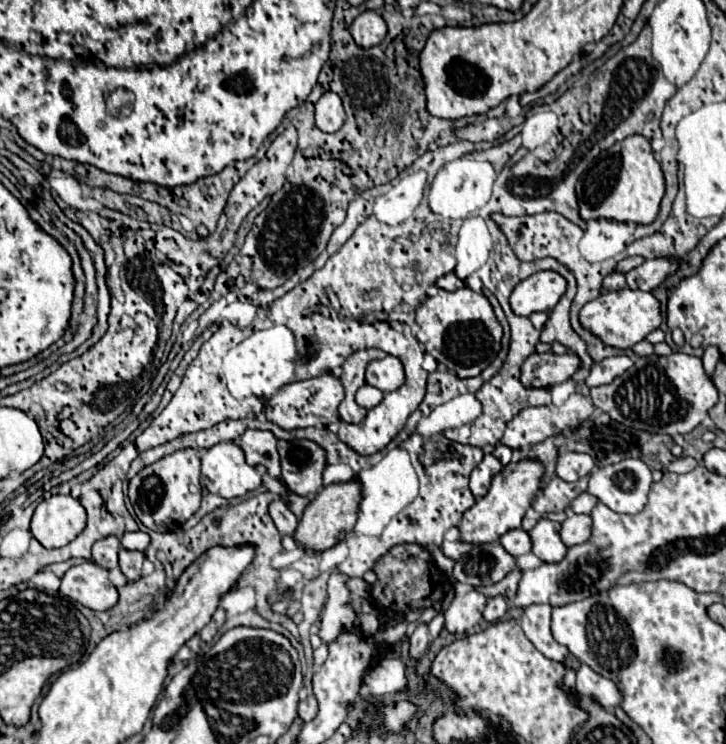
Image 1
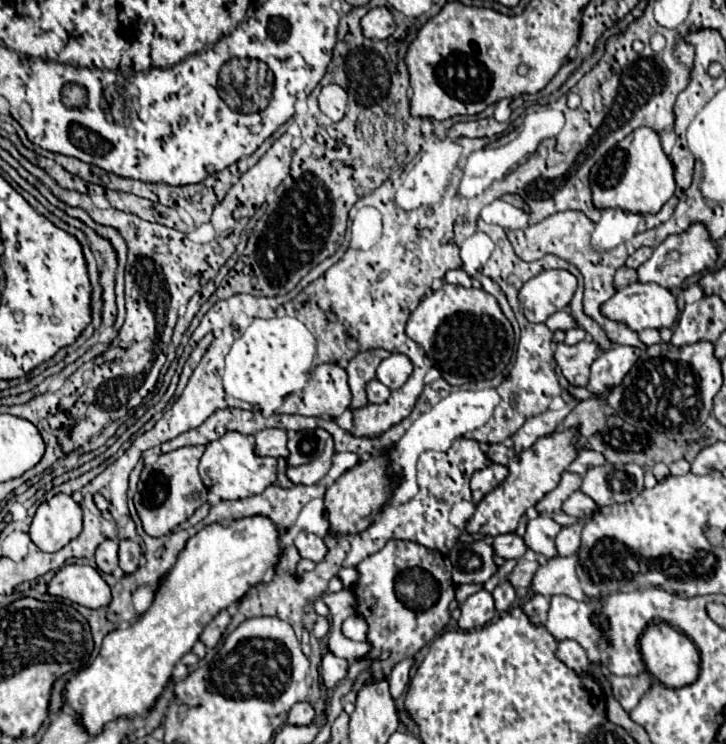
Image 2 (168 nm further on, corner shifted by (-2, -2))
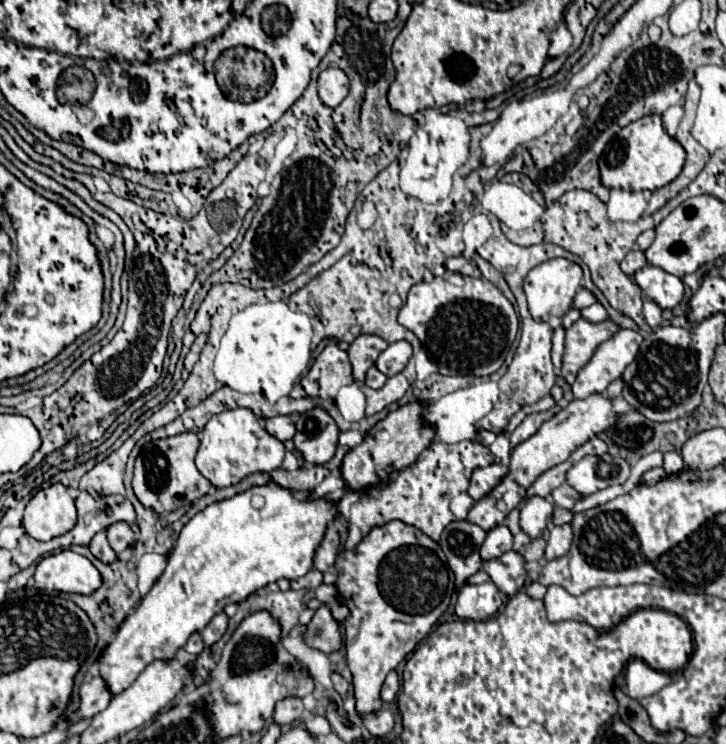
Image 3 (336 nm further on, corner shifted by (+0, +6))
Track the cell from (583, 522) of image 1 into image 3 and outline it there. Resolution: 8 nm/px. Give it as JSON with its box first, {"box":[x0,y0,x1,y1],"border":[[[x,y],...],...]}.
{"box":[545,524,573,560],"border":[[[561,524],[561,526],[553,526],[551,532],[547,534],[547,548],[545,548],[545,558],[553,560],[559,556],[565,556],[571,548],[571,540],[573,540],[573,530],[571,524]]]}

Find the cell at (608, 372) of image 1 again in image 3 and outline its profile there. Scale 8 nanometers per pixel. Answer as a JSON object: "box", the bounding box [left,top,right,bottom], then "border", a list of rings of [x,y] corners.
{"box":[573,330,643,398],"border":[[[619,330],[607,342],[599,344],[593,358],[579,370],[573,382],[575,398],[601,394],[611,382],[621,378],[623,370],[635,360],[643,336],[635,330]]]}

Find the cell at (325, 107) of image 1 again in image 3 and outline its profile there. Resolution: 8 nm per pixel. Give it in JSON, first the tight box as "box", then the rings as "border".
{"box":[319,68,349,108],"border":[[[327,68],[319,74],[319,98],[325,106],[337,108],[349,92],[349,80],[341,68]]]}

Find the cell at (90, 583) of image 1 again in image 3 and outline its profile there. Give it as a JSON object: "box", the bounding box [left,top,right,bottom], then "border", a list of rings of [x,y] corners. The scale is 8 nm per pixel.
{"box":[35,550,103,594],"border":[[[63,550],[51,554],[37,564],[35,588],[39,590],[59,590],[73,594],[93,594],[103,578],[99,570],[81,554]]]}

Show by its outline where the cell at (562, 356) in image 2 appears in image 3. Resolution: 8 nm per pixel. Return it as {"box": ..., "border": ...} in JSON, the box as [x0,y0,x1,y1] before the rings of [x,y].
{"box":[561,318,619,384],"border":[[[579,318],[571,328],[567,328],[567,336],[565,336],[565,354],[563,354],[563,368],[561,368],[561,376],[573,384],[575,374],[579,372],[579,368],[583,368],[583,364],[587,364],[587,360],[593,356],[595,348],[609,340],[619,328],[611,322],[599,322],[599,324],[591,324],[583,318]]]}

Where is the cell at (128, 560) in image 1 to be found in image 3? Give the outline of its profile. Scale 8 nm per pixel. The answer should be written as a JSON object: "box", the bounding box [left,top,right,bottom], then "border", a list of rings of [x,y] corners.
{"box":[107,522,133,554],"border":[[[119,522],[119,524],[113,524],[111,528],[107,528],[107,538],[109,538],[111,548],[119,554],[133,544],[133,530],[129,528],[129,524]]]}

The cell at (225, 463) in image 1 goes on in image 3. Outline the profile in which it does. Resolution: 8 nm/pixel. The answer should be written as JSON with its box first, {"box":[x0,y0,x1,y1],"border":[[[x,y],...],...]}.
{"box":[195,408,285,488],"border":[[[235,408],[213,416],[199,432],[199,440],[201,446],[195,458],[197,470],[217,488],[239,484],[255,472],[273,472],[281,468],[285,454],[285,446],[273,436],[267,436],[261,420],[247,408]]]}

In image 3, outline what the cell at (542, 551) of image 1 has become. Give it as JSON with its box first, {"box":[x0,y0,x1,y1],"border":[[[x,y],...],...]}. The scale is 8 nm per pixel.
{"box":[521,496,553,540],"border":[[[533,496],[521,506],[521,530],[529,534],[533,540],[543,538],[551,520],[553,520],[553,504],[549,504],[545,498]]]}

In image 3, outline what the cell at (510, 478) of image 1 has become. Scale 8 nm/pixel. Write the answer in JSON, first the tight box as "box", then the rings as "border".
{"box":[467,394,617,530],"border":[[[595,394],[585,400],[573,400],[567,408],[563,408],[559,414],[555,414],[551,420],[547,420],[529,440],[521,442],[511,452],[511,472],[497,484],[487,496],[477,500],[473,508],[469,510],[467,520],[481,526],[483,530],[491,530],[499,524],[503,524],[505,516],[519,506],[519,502],[525,498],[527,488],[549,468],[565,462],[575,448],[591,440],[595,434],[603,432],[611,424],[615,424],[617,416],[611,412],[611,400],[605,398],[605,394]]]}

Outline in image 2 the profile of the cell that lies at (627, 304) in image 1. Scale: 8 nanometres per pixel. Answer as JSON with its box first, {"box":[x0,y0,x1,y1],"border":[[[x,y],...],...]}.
{"box":[601,282,679,332],"border":[[[633,282],[629,286],[617,290],[617,294],[611,300],[607,300],[601,306],[601,310],[611,320],[619,320],[637,332],[643,328],[663,328],[663,326],[671,328],[679,314],[677,298],[667,288],[661,288],[659,284],[641,284],[641,282]]]}

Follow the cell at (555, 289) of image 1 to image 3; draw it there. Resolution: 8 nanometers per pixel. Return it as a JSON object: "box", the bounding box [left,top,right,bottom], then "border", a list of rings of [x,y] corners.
{"box":[525,258,583,320],"border":[[[553,258],[539,266],[535,266],[527,278],[525,278],[525,296],[529,302],[529,312],[533,320],[551,320],[561,318],[571,308],[571,300],[581,286],[583,272],[575,262],[569,262],[565,258]]]}

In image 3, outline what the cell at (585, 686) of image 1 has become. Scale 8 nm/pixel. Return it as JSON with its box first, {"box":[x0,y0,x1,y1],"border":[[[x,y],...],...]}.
{"box":[625,660,673,700],"border":[[[631,660],[625,666],[625,690],[633,700],[641,700],[643,696],[651,696],[659,692],[673,680],[673,674],[657,672],[643,660]]]}

